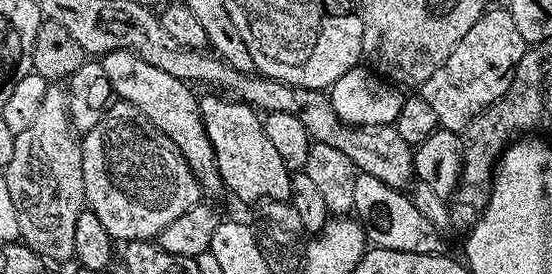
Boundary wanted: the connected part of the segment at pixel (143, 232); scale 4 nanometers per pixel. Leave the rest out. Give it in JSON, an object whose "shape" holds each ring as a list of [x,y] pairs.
{"shape":[[[119,100],[107,107],[104,116],[88,134],[82,135],[81,172],[85,180],[85,202],[97,220],[105,224],[105,232],[113,240],[126,244],[158,239],[165,224],[173,224],[181,212],[189,212],[200,201],[199,181],[193,176],[185,156],[137,108]]]}

